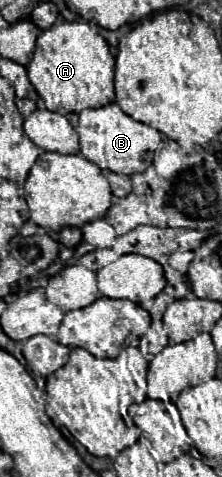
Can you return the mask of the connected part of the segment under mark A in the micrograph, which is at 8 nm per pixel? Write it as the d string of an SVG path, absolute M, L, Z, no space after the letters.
M56 21L52 27L44 29L38 35L38 47L32 63L28 65L28 77L42 103L50 111L58 111L62 115L80 113L86 107L100 107L114 101L114 57L110 53L110 45L86 21Z

